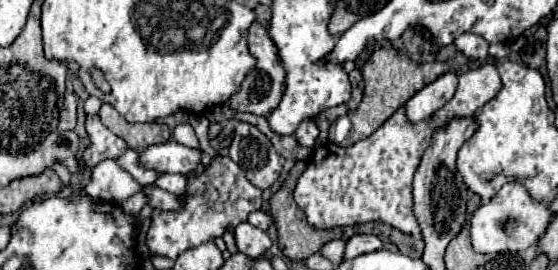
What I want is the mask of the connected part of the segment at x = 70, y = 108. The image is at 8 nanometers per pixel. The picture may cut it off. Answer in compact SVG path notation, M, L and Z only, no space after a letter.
M67 93L65 105L63 105L61 117L59 117L59 131L75 129L75 123L77 123L77 97L75 97L75 93Z

